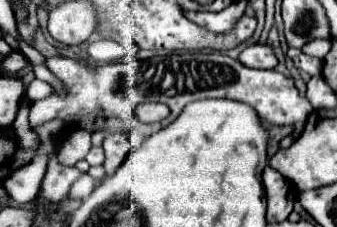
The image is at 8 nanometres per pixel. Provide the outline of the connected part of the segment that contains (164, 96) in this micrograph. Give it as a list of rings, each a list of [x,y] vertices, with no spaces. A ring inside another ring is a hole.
[[[185,53],[185,55],[167,55],[151,57],[145,61],[133,63],[113,63],[113,65],[85,65],[69,57],[49,57],[49,71],[63,83],[65,93],[53,91],[47,99],[31,103],[29,125],[31,129],[41,127],[47,121],[61,119],[67,125],[93,131],[93,119],[103,119],[105,127],[111,129],[105,135],[105,179],[111,177],[119,165],[125,161],[131,147],[127,147],[127,135],[135,127],[133,111],[139,103],[165,103],[171,109],[171,115],[163,125],[173,123],[181,109],[199,99],[233,99],[251,105],[259,119],[269,125],[293,125],[305,123],[307,115],[313,111],[307,97],[301,97],[293,79],[277,71],[249,69],[237,59],[231,59],[223,53]]]

